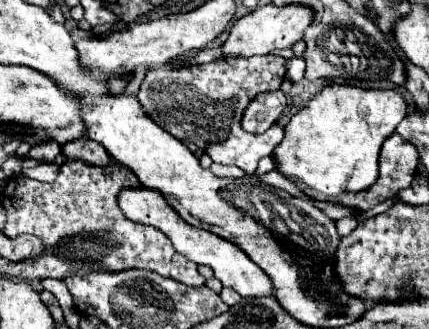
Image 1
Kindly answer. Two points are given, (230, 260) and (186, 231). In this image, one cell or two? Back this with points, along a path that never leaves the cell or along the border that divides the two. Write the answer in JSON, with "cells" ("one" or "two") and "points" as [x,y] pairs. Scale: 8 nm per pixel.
{"cells":"one","points":[[196,239]]}

